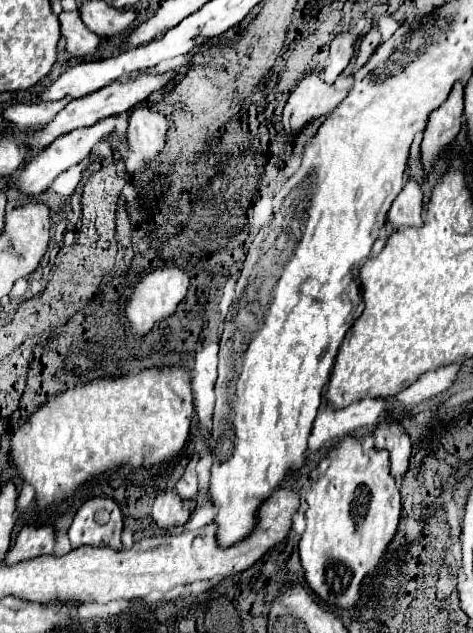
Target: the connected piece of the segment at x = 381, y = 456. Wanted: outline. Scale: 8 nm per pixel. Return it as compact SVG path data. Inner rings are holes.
M348 435L338 445L328 449L328 459L330 467L326 469L326 473L318 475L304 493L304 499L308 503L308 525L300 539L300 559L306 571L306 581L310 589L318 595L318 599L332 601L334 605L352 611L360 597L362 579L378 565L396 533L402 503L398 485L396 481L392 481L392 475L388 471L388 451L370 449L368 453L364 453L360 437Z

